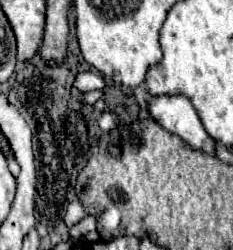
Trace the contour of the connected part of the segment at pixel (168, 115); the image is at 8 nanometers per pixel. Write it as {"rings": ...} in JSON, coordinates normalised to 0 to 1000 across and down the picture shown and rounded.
{"rings":[[[670,384],[644,408],[644,464],[721,528],[790,560],[824,600],[927,624],[927,568],[876,520],[824,408],[790,384]]]}

